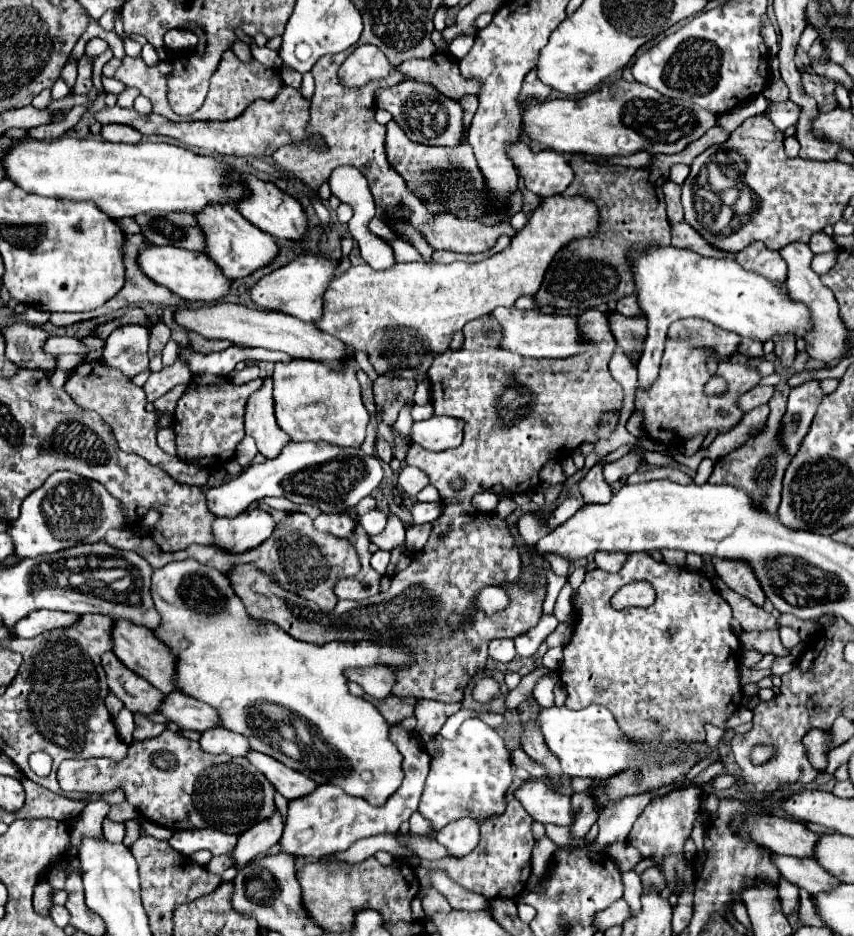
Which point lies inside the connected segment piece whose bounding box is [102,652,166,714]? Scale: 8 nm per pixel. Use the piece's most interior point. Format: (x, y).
(138, 695)

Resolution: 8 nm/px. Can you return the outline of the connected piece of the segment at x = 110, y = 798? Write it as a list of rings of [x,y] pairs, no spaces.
[[[118,788],[118,790],[114,790],[114,792],[102,794],[102,796],[82,796],[82,794],[80,794],[78,798],[84,798],[84,800],[104,800],[104,802],[108,802],[108,804],[118,804],[118,802],[124,800],[124,794],[122,794],[122,790]]]

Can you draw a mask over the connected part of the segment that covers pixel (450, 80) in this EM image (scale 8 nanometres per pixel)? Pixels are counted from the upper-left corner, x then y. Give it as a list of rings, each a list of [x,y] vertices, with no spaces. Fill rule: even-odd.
[[[436,50],[436,54],[426,60],[406,60],[398,66],[398,70],[406,80],[432,84],[440,94],[456,102],[468,94],[478,96],[478,82],[462,78],[458,60],[446,50]]]

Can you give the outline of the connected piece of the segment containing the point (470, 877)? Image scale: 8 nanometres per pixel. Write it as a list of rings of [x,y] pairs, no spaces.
[[[510,798],[510,804],[502,816],[494,816],[488,822],[480,824],[480,844],[472,854],[464,858],[444,858],[429,862],[422,860],[422,866],[427,869],[444,870],[458,882],[462,888],[482,894],[486,898],[514,898],[524,888],[532,874],[530,858],[532,858],[532,818],[526,814],[522,804],[516,798]]]

